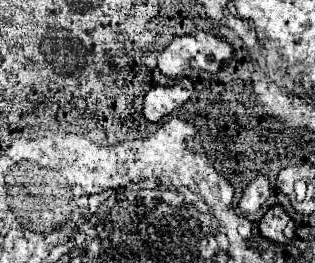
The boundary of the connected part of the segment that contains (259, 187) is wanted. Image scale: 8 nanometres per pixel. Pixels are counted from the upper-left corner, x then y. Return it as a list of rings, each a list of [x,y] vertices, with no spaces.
[[[258,174],[258,176],[246,186],[244,196],[242,196],[242,200],[240,200],[238,206],[240,206],[240,210],[242,210],[244,214],[248,214],[248,212],[256,212],[256,210],[266,202],[268,196],[270,196],[268,178],[262,176],[262,174]]]

